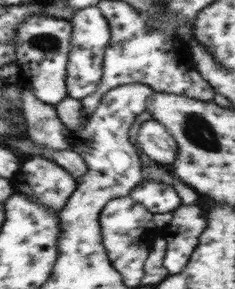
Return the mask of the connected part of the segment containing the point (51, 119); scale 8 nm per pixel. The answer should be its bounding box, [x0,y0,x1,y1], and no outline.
[18,82,75,150]

